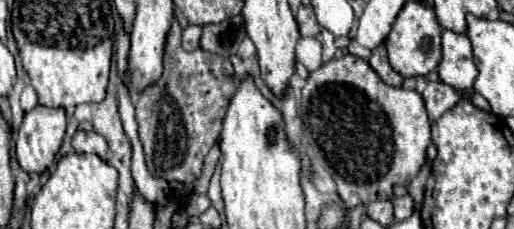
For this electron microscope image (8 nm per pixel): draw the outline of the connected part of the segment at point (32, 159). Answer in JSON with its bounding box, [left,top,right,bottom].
[16,105,66,173]

